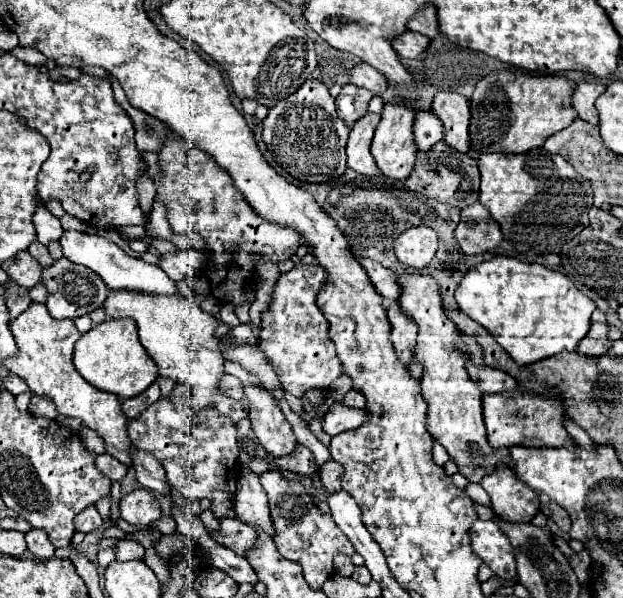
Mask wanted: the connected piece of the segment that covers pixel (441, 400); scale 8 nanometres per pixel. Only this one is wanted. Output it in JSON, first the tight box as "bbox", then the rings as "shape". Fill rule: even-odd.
{"bbox":[398,274,514,482],"shape":[[[404,274],[400,278],[400,284],[402,296],[398,304],[418,324],[418,344],[414,348],[414,358],[424,364],[420,382],[422,398],[428,404],[428,428],[432,438],[448,450],[450,458],[458,466],[458,472],[470,482],[480,482],[498,466],[508,466],[510,470],[514,470],[514,460],[510,458],[508,448],[494,450],[488,444],[482,418],[482,392],[478,390],[478,386],[474,386],[466,372],[466,362],[470,360],[470,356],[454,350],[454,340],[460,338],[460,332],[442,308],[436,280],[430,276]]]}

